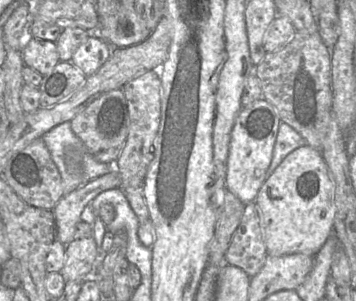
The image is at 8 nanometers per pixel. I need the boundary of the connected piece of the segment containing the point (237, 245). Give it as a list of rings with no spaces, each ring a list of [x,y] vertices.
[[[255,202],[245,204],[240,224],[225,253],[225,262],[242,269],[252,278],[262,269],[267,257],[257,206]]]

